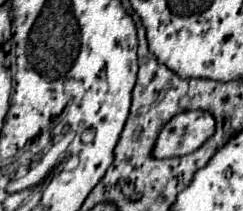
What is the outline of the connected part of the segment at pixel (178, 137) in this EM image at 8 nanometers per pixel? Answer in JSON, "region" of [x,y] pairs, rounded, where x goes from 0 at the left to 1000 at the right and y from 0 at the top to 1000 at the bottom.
{"region":[[[757,526],[716,545],[650,630],[626,706],[634,754],[749,744],[823,697],[881,621],[872,545],[848,526]]]}

